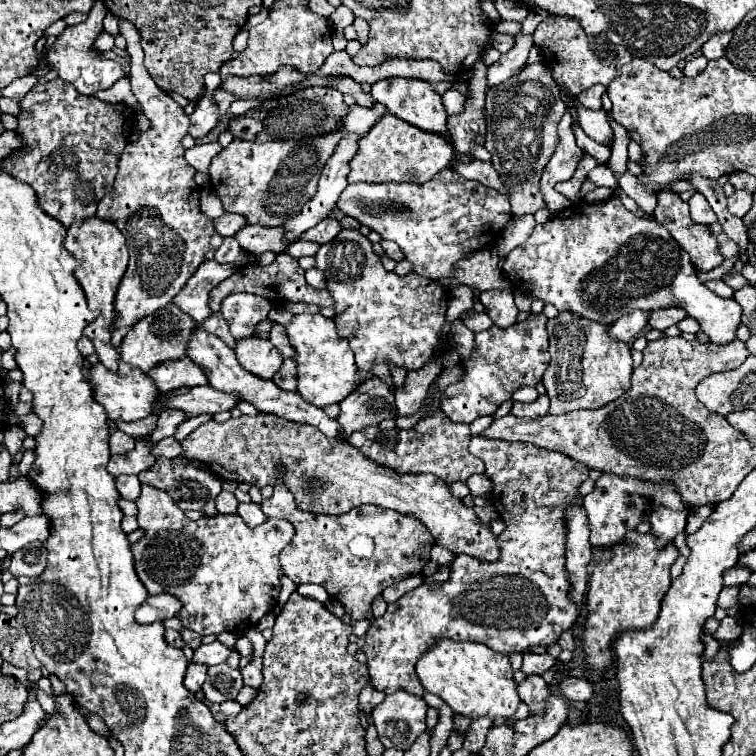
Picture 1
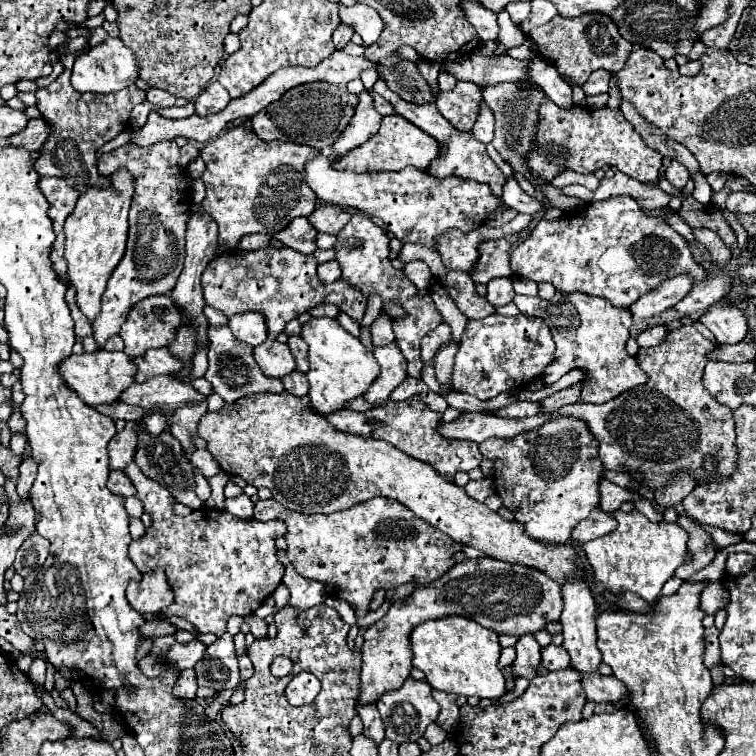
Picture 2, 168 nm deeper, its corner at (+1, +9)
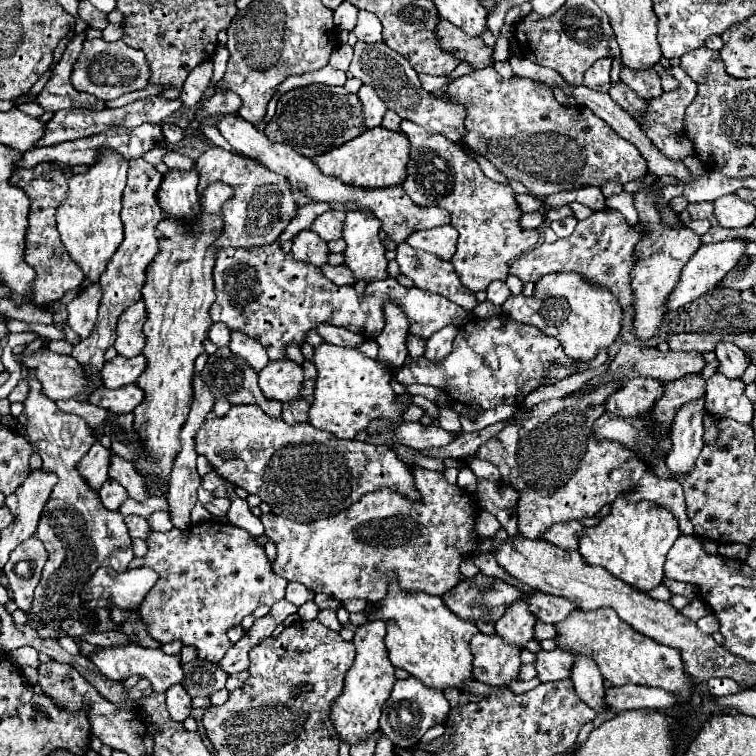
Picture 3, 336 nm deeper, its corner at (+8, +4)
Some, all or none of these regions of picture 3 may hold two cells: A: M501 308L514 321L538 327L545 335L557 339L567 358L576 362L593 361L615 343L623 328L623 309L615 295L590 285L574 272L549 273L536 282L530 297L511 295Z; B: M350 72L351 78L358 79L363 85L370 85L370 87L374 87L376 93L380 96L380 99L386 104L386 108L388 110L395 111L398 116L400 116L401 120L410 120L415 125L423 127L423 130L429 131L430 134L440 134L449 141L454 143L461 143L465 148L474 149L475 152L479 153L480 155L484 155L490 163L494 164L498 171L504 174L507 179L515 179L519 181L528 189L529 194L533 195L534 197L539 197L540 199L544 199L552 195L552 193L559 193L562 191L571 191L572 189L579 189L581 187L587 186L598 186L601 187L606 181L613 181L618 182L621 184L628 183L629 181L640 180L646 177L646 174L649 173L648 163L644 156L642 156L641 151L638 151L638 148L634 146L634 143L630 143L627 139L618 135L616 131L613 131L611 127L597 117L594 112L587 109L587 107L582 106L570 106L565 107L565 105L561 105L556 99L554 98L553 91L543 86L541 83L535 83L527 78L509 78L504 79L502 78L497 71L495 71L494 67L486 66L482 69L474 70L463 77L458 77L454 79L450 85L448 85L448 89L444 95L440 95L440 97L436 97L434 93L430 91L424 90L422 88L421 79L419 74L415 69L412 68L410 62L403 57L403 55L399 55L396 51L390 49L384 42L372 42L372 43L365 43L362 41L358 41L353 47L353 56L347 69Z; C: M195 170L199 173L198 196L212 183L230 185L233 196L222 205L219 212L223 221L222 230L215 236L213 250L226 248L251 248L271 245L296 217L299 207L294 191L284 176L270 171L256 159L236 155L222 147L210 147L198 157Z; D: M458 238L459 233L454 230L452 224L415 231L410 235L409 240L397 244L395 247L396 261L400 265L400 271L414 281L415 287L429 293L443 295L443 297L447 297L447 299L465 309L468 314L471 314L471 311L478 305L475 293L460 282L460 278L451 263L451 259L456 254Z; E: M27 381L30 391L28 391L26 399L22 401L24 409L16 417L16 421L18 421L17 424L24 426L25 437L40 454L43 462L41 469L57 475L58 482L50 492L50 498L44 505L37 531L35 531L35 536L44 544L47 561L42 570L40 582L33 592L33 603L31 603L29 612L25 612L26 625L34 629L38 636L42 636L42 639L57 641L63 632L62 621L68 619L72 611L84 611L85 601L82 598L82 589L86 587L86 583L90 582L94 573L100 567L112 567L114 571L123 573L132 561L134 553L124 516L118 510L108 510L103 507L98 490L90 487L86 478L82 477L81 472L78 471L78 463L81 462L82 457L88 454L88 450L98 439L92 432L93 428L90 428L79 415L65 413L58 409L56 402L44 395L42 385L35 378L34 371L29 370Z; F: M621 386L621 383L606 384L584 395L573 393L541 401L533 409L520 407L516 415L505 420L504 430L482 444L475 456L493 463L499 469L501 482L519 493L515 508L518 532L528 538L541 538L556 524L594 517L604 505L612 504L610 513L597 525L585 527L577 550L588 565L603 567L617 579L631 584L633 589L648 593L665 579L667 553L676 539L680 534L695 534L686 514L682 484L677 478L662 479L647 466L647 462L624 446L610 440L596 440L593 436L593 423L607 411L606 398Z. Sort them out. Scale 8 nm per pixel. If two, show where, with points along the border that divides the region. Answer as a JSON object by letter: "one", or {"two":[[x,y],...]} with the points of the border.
{"A":"one","B":{"two":[[448,91],[454,101],[460,102],[465,107],[464,123],[466,132],[462,144]]},"C":"one","D":{"two":[[405,242],[415,248],[425,250],[450,261]]},"E":"one","F":{"two":[[612,504],[620,495],[631,502],[643,499],[652,500],[672,513],[681,533]]}}

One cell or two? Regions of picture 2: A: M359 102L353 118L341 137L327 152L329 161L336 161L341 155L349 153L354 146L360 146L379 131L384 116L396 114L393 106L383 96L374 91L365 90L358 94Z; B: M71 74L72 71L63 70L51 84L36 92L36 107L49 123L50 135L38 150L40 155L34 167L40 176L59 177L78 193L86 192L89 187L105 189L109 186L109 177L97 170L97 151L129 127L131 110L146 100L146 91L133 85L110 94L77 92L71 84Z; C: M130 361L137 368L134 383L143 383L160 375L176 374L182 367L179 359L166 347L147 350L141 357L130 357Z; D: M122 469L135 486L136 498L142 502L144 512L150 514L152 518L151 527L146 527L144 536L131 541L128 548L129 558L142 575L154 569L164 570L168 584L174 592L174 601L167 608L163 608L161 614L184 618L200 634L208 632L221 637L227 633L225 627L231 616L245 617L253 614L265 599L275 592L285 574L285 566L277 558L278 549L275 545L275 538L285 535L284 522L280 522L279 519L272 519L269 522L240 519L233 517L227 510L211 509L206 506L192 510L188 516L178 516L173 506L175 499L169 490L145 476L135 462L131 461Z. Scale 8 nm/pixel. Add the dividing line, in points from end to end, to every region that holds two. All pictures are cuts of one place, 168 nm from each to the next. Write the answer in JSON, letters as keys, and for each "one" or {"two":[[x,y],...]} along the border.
{"A":{"two":[[371,91],[373,105],[383,116]]},"B":"one","C":"one","D":"one"}

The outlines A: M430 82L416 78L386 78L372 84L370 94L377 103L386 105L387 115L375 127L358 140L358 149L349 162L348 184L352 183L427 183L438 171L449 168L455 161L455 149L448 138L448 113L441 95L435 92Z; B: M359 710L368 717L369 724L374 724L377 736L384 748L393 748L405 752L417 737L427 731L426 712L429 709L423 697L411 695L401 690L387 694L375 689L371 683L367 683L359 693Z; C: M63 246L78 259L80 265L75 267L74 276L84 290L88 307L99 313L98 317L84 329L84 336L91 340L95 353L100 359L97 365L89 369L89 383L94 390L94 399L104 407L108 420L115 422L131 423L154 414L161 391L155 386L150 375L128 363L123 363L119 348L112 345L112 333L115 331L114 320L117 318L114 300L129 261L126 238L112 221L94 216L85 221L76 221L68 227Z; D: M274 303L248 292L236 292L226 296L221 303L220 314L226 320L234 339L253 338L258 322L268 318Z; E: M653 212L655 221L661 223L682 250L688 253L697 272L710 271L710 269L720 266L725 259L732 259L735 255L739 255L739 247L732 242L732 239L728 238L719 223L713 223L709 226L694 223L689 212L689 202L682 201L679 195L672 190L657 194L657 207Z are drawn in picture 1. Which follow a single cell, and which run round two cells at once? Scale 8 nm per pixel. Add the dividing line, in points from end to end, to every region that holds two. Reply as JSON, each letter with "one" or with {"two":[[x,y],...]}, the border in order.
{"A":{"two":[[387,112],[391,112],[424,130],[438,132],[447,137]]},"B":{"two":[[386,693],[385,697],[369,712],[369,717],[373,723]]},"C":{"two":[[120,360],[116,369],[108,368],[101,362],[99,363]]},"D":"one","E":{"two":[[709,226],[709,232],[716,240],[716,248],[724,259]]}}

